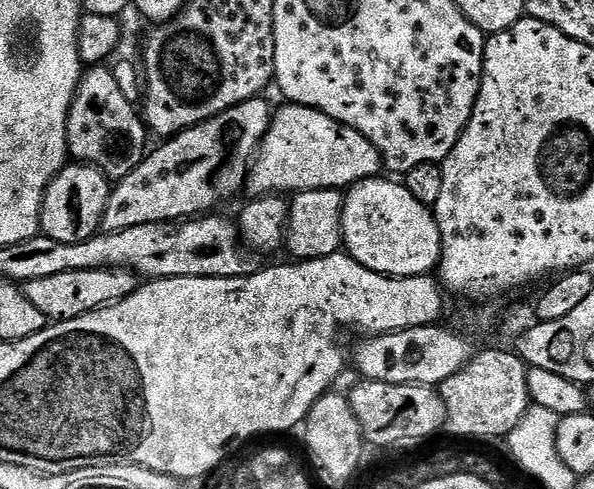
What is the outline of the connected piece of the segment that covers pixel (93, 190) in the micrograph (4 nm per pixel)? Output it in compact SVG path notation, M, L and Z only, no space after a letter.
M81 164L63 166L62 171L50 181L42 201L41 233L61 244L87 242L99 233L111 189L111 179L106 178L96 168Z

